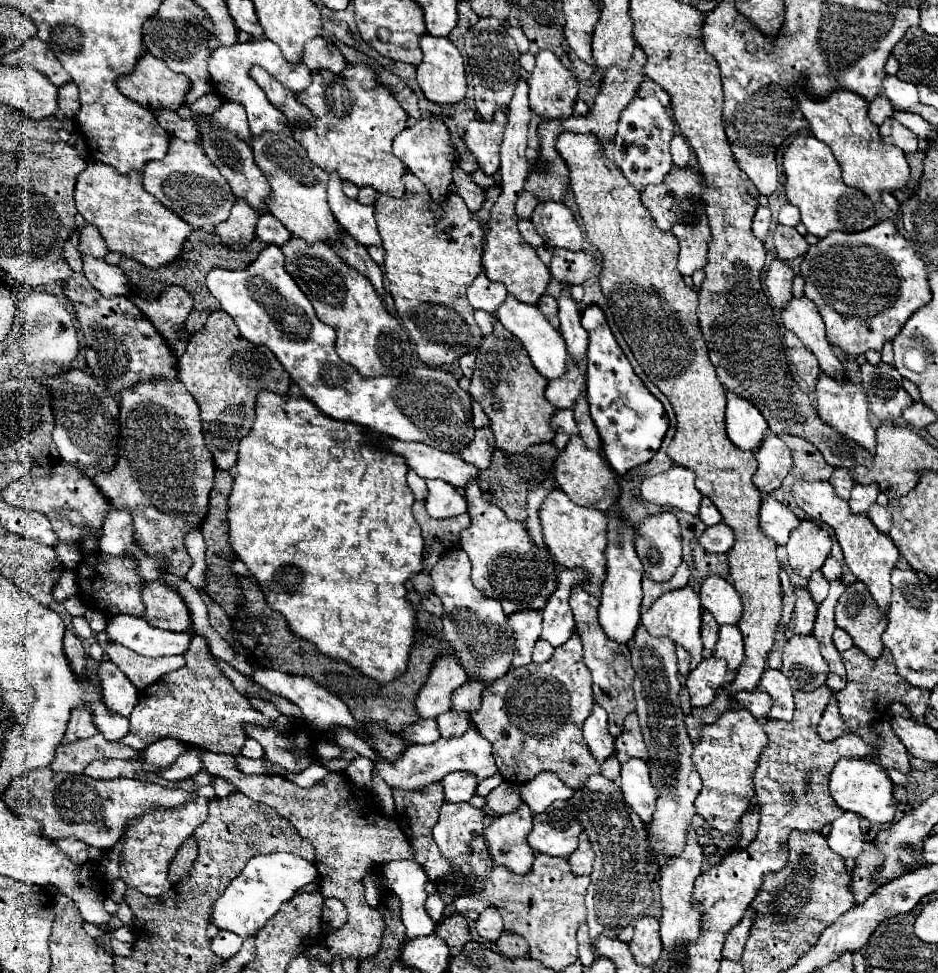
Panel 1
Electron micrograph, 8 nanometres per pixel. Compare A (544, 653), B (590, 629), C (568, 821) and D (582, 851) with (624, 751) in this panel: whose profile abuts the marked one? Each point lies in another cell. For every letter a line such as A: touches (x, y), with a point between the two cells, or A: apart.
A: apart
B: touches (623, 723)
C: apart
D: apart

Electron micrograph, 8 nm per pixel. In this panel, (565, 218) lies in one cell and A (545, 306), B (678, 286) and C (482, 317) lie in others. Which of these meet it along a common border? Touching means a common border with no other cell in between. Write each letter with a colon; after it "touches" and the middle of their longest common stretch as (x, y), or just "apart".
A: apart
B: touches (583, 229)
C: apart

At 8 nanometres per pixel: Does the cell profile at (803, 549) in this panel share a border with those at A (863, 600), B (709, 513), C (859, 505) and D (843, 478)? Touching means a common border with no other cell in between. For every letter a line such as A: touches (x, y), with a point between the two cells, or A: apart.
A: apart
B: apart
C: apart
D: apart

